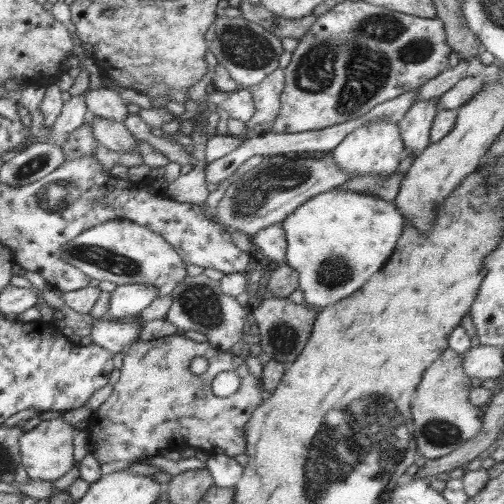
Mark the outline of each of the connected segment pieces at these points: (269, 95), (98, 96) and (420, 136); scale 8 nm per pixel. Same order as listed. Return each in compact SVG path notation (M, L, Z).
M278 67L272 74L268 74L260 84L249 86L248 90L252 94L255 113L245 124L242 136L251 135L256 124L266 124L272 122L280 110L280 94L285 85L284 69Z
M106 87L88 89L84 99L89 115L124 122L124 118L129 114L122 96L112 89Z
M433 99L412 104L397 124L406 148L405 156L416 157L430 144L431 126L438 111L437 102Z

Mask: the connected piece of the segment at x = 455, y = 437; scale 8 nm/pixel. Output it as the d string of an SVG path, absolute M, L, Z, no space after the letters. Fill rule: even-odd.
M446 348L441 358L426 368L422 382L414 390L410 406L414 439L418 445L418 454L427 459L446 456L482 432L484 409L469 402L473 387L471 378L466 376L462 368L462 361L463 354Z

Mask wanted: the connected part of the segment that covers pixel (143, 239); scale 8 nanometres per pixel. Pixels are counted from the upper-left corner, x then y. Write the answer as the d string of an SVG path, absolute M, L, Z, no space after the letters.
M122 218L107 219L104 224L94 226L79 236L66 243L60 249L60 258L66 263L78 268L91 279L108 280L114 282L116 286L126 284L152 284L158 288L158 296L170 296L182 280L186 278L186 263L182 257L168 244L162 236L151 232L145 226L140 226L132 221Z

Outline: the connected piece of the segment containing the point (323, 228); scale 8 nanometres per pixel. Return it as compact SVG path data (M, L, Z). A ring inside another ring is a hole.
M337 187L310 198L294 213L288 214L282 220L282 226L287 241L285 262L298 271L299 289L306 302L324 308L350 296L358 288L362 288L372 274L382 270L400 239L404 217L391 202Z

